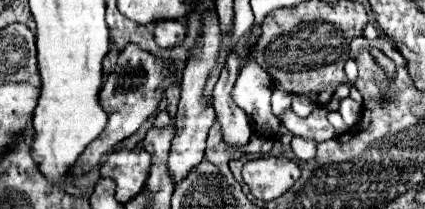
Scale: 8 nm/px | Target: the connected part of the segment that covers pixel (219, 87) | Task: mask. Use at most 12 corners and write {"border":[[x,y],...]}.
{"border":[[228,52],[212,104],[222,136],[230,144],[246,144],[252,126],[232,100],[240,54]]}

